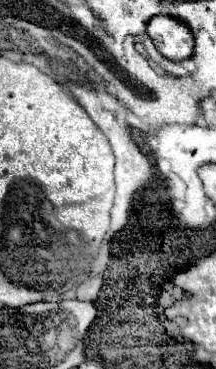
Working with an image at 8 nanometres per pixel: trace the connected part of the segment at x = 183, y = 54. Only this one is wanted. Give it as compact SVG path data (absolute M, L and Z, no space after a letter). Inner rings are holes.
M153 16L147 24L147 34L169 60L183 60L193 54L193 34L189 26L173 16Z

